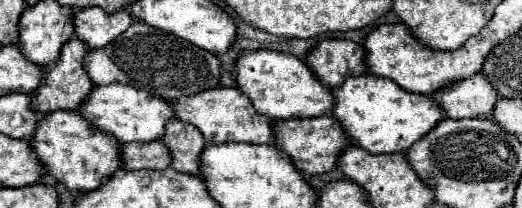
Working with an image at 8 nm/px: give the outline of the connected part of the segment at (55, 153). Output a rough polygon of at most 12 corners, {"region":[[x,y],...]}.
{"region":[[77,112],[45,114],[31,150],[71,190],[99,188],[119,142]]}

